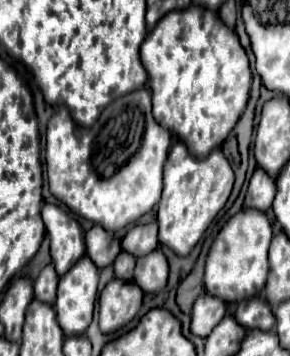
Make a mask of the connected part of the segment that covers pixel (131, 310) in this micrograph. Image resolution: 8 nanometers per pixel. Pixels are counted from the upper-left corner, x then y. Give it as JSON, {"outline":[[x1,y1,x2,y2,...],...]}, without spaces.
{"outline":[[111,279,99,295,99,327,103,333,113,333,127,325,141,307,143,293,135,281]]}

